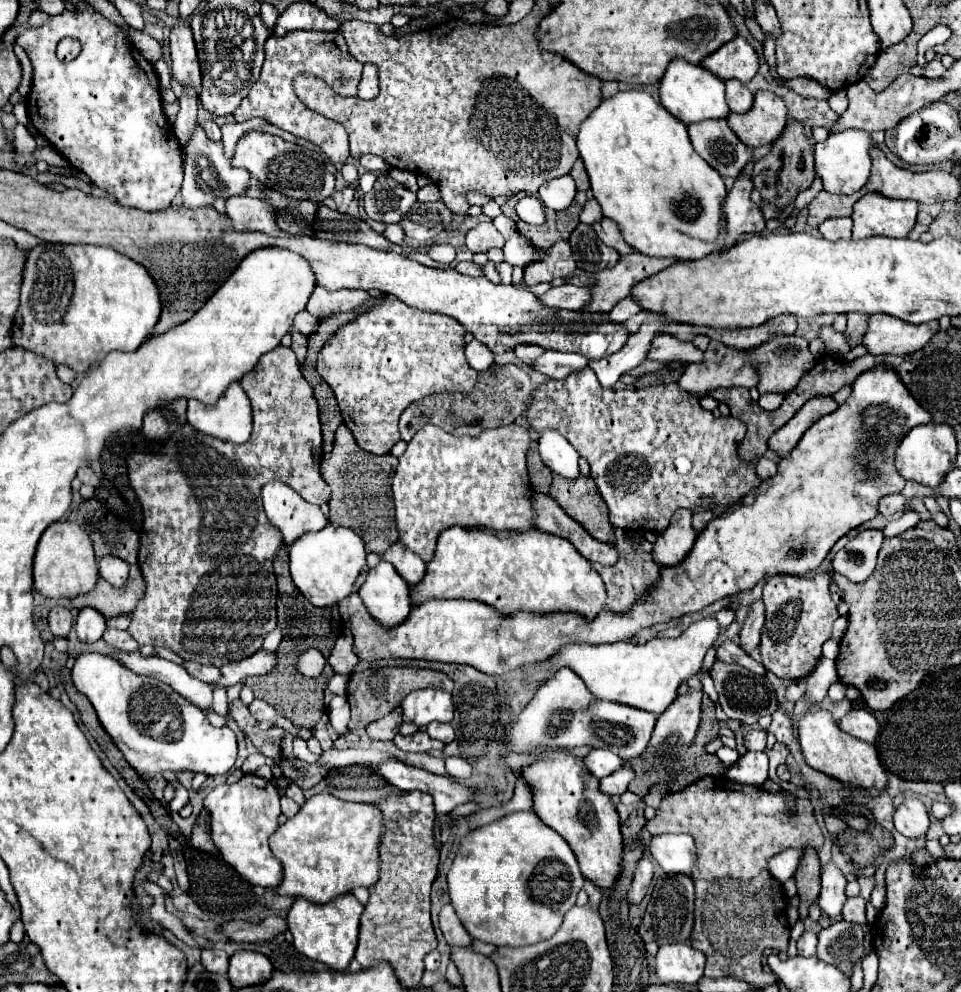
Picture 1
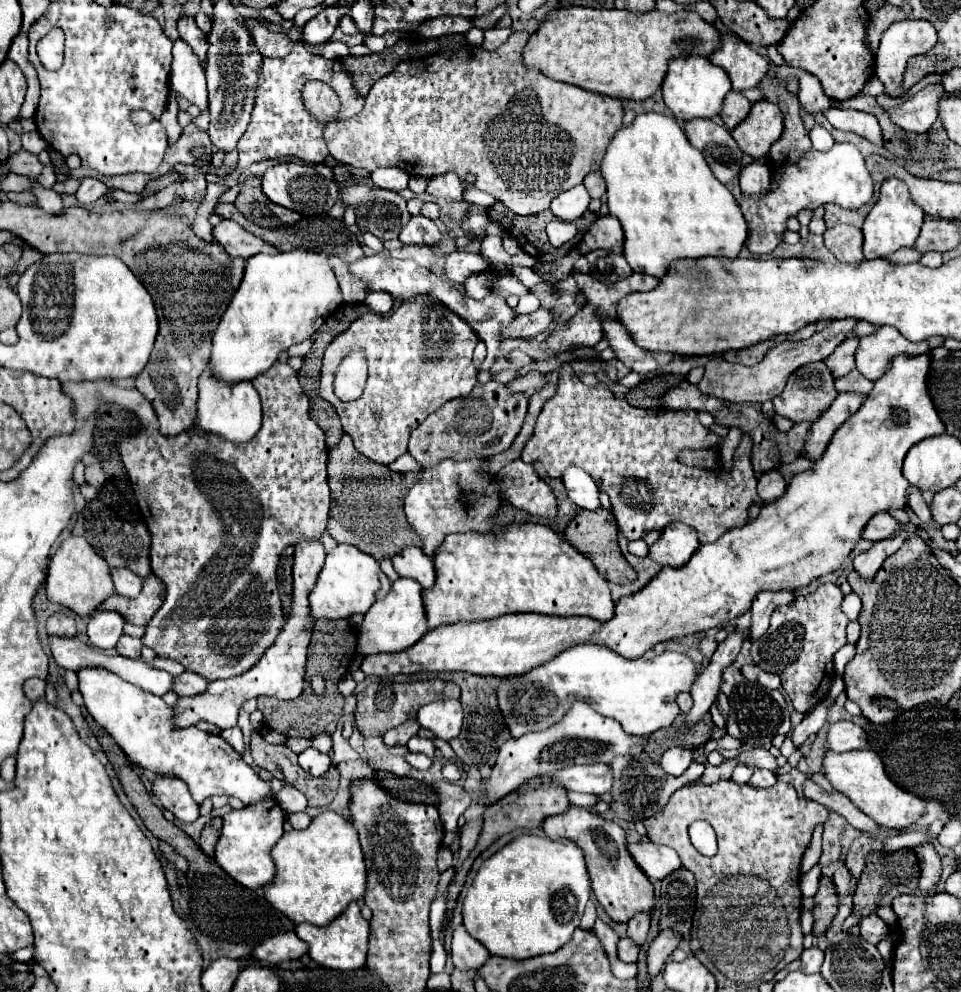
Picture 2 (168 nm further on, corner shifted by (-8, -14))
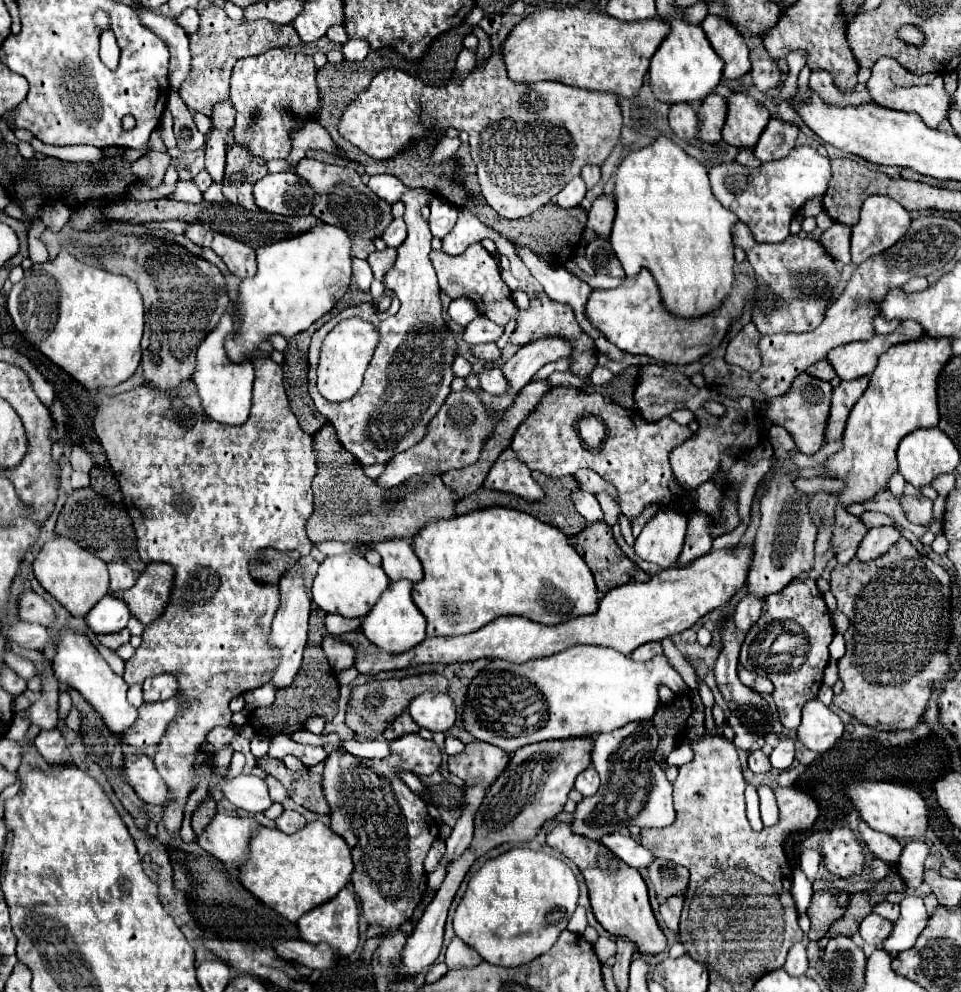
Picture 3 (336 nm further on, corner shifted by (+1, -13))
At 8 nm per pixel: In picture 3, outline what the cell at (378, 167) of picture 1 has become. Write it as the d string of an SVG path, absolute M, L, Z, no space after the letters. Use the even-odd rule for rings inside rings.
M377 174L369 178L367 184L379 198L383 198L387 204L395 204L401 200L403 192L405 192L405 184L399 182L397 178L389 176L389 174Z

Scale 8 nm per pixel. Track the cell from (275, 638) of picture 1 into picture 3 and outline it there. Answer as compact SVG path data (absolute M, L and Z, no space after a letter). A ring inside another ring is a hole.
M339 554L327 556L313 580L311 596L319 608L331 614L341 614L345 618L363 618L371 612L377 598L389 586L389 578L381 566L371 566L359 554Z

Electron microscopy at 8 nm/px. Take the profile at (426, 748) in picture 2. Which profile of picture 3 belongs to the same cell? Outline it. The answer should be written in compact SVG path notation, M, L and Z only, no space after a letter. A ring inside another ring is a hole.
M407 734L391 742L391 754L387 758L357 758L343 748L333 750L325 760L323 770L323 794L331 808L331 830L347 840L347 846L353 854L355 870L351 874L351 882L355 892L363 904L363 918L373 924L381 922L383 934L389 934L379 944L379 960L381 964L389 966L391 970L399 964L401 948L407 940L407 934L399 932L399 926L413 916L415 906L419 904L425 888L427 888L427 874L423 870L423 860L431 848L431 844L439 836L439 824L431 818L425 802L415 796L409 786L399 778L399 770L409 770L413 774L433 774L441 764L441 750L433 740L423 740L419 734Z

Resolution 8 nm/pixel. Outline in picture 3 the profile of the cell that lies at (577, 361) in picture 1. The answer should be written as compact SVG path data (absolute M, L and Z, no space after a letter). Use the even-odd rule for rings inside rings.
M493 368L493 370L479 370L477 372L477 378L479 378L479 386L485 390L485 392L491 392L491 394L503 394L507 390L507 380L501 372L501 368Z

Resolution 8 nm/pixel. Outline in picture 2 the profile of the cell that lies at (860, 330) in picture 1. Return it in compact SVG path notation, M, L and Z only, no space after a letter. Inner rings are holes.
M850 337L846 339L844 343L840 343L836 347L836 351L824 361L826 367L832 371L834 379L838 377L844 377L846 373L850 373L856 365L856 359L854 359L854 353L856 353L856 345L858 345L858 337Z

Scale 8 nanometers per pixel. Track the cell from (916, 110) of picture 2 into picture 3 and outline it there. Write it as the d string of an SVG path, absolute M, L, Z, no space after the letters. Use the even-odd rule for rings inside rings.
M813 70L813 72L811 72L809 86L811 86L815 92L819 92L829 104L835 104L835 106L845 106L845 104L857 106L859 102L871 102L871 96L869 96L867 90L855 92L855 94L841 94L841 92L833 86L831 76L829 76L829 72L825 72L825 70Z

